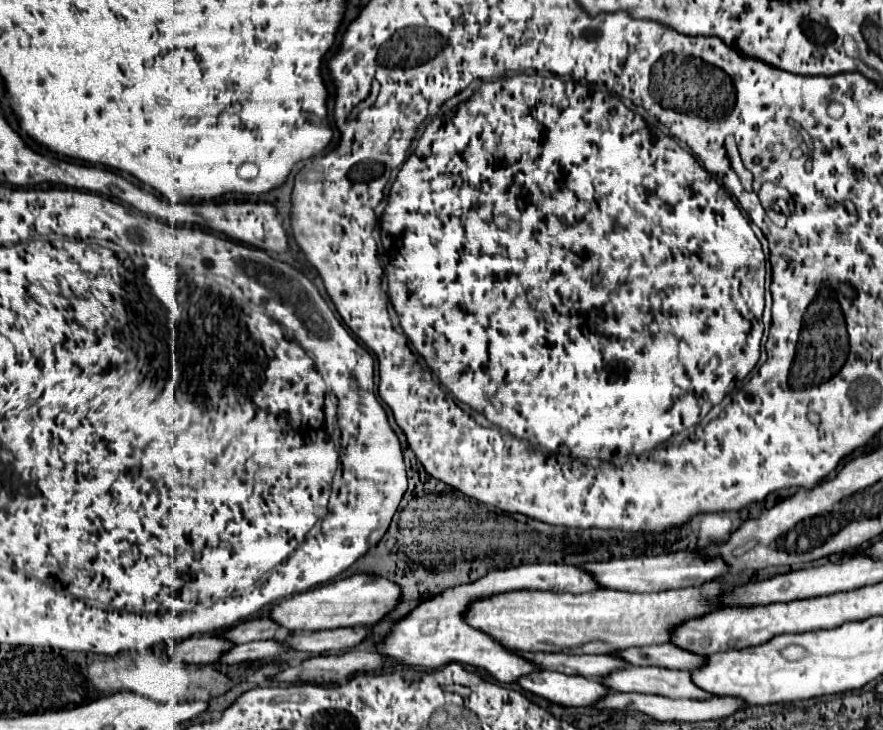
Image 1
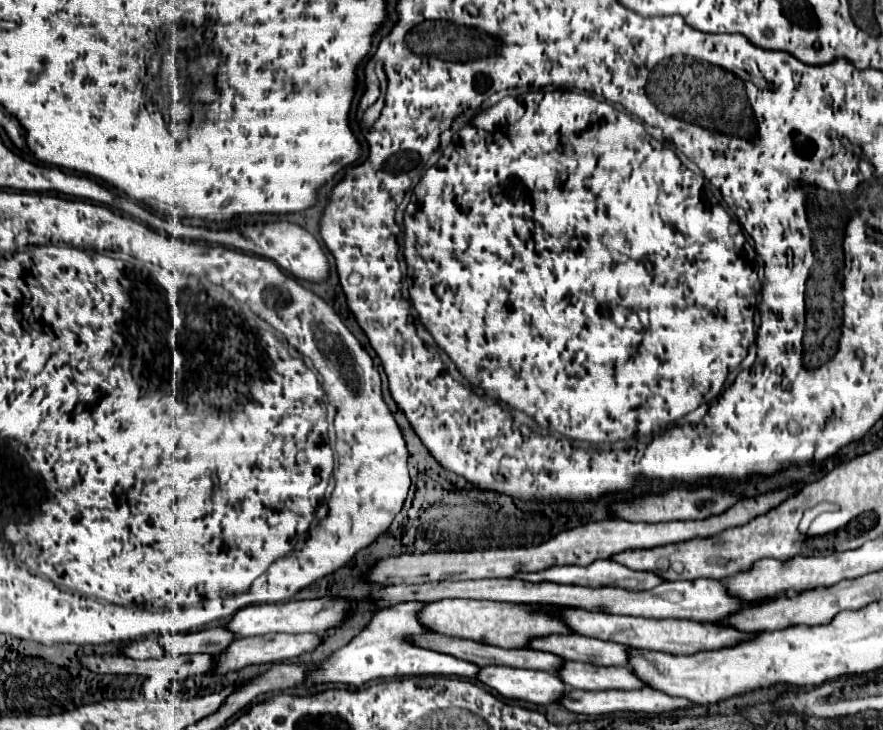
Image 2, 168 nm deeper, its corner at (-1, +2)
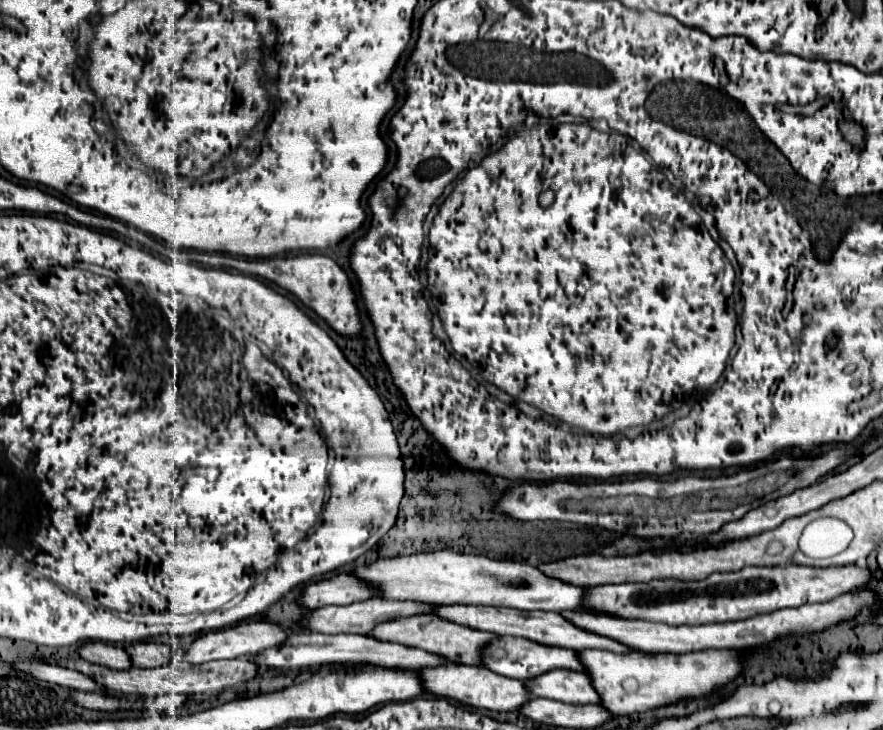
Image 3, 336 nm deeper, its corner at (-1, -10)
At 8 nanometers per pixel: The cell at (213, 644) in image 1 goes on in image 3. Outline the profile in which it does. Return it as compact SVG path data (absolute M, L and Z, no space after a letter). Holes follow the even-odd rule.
M86 643L80 647L80 657L96 663L96 665L104 665L108 669L116 669L116 671L128 671L132 669L132 659L128 655L128 651L124 647L116 647L116 645L98 645L98 643Z

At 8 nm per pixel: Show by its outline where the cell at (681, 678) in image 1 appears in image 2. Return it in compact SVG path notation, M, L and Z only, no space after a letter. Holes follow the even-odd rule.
M566 661L556 673L566 687L600 691L600 689L642 689L646 687L632 669L626 667L598 667L580 661Z

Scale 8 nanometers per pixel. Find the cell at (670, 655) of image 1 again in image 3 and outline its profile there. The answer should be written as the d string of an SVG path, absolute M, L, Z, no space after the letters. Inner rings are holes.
M498 637L498 641L492 641L492 645L486 647L486 653L482 653L482 663L494 671L494 673L502 673L504 677L514 677L520 681L530 681L542 673L548 673L552 669L574 669L574 667L582 667L582 671L586 671L586 667L580 661L580 655L574 649L564 649L564 647L550 647L550 645L540 645L522 637Z

